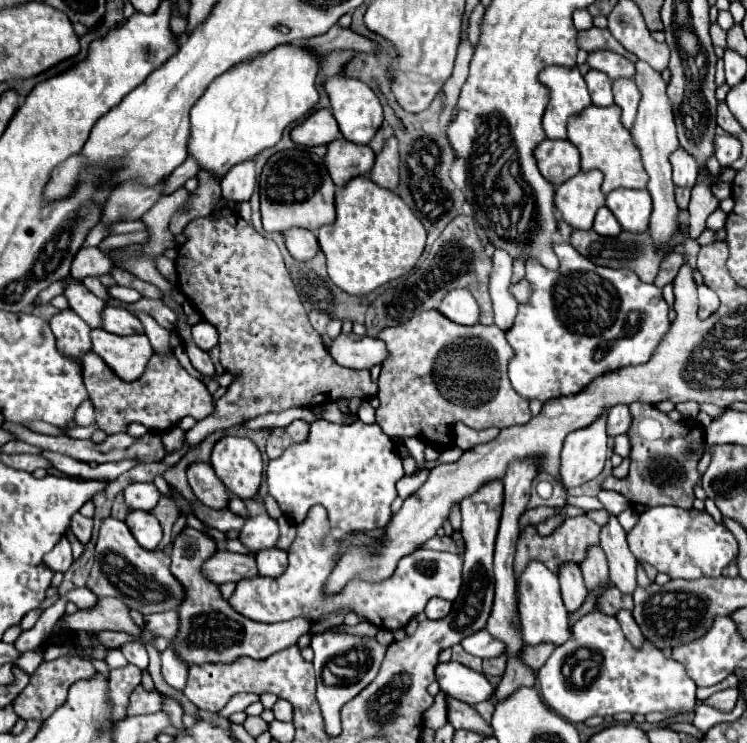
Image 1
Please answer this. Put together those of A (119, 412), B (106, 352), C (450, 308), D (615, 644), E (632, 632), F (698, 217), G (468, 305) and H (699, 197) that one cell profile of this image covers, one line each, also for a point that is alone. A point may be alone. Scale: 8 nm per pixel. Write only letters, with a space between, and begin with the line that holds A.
A
B
C G
D
E
F H

